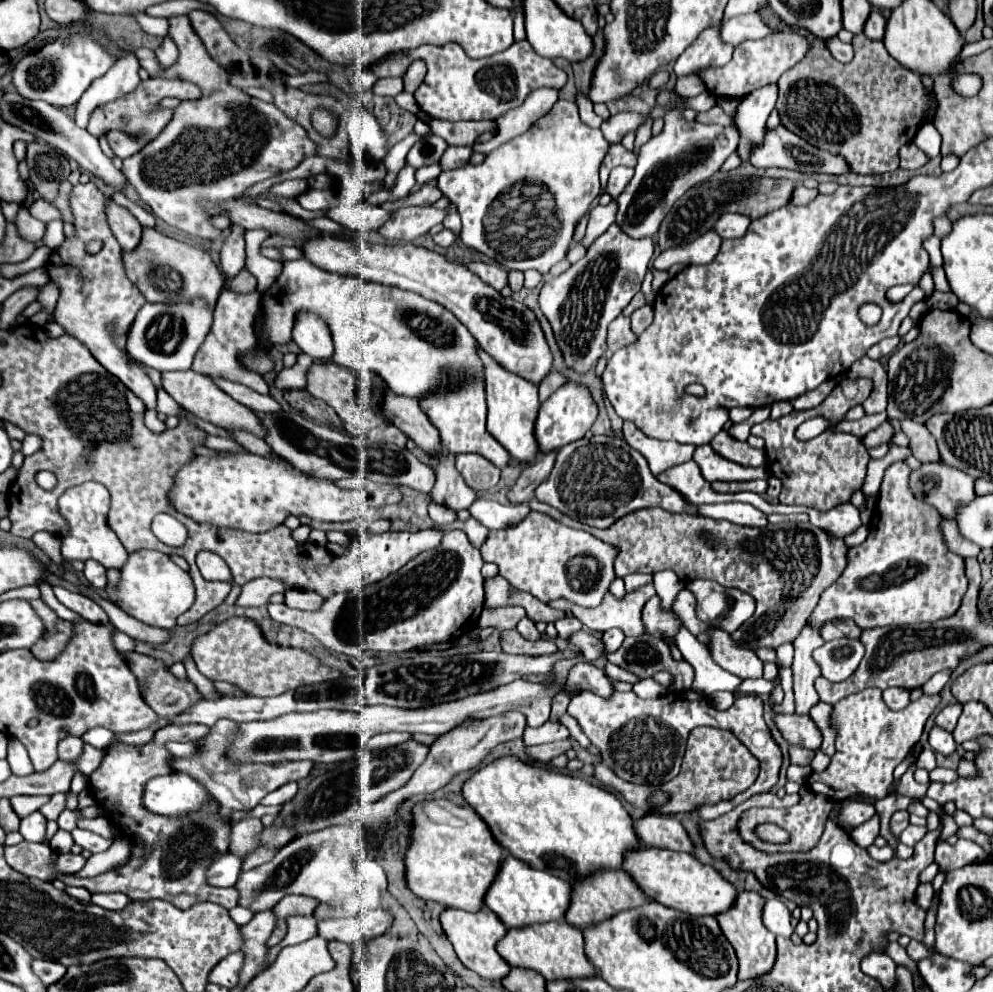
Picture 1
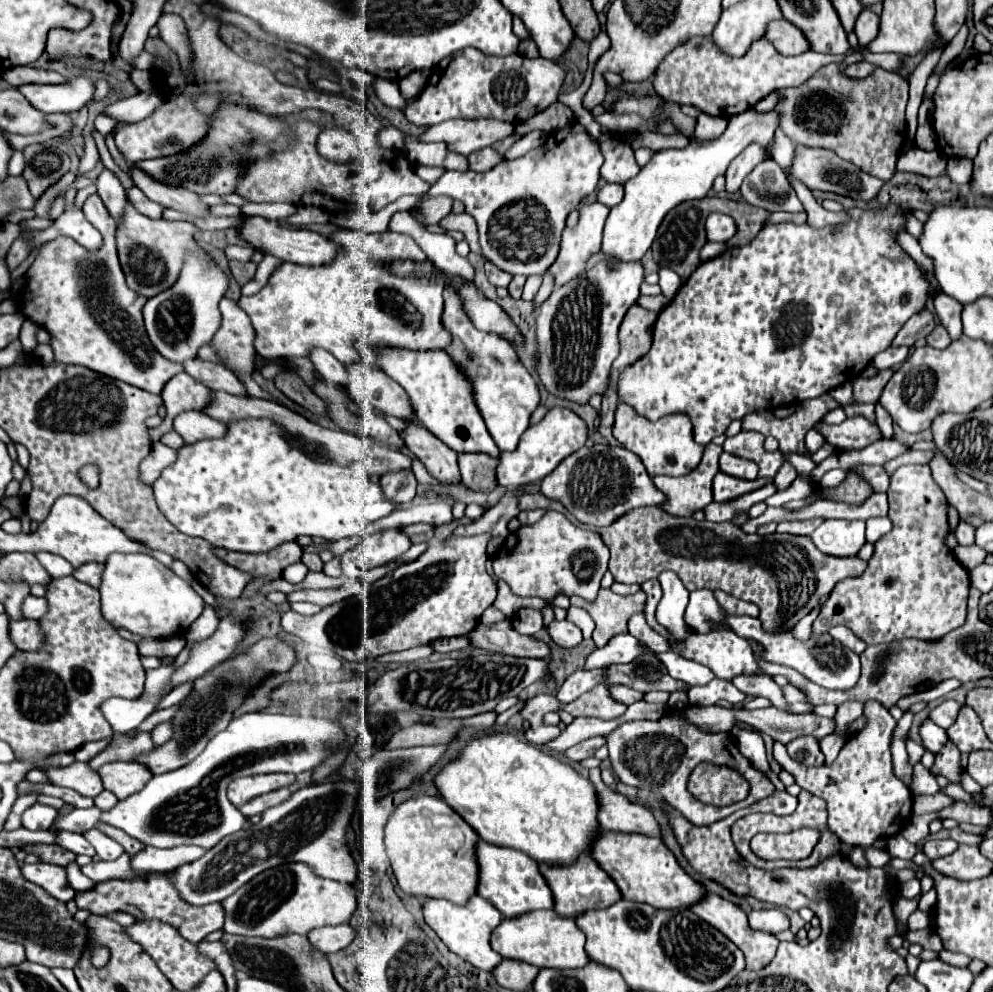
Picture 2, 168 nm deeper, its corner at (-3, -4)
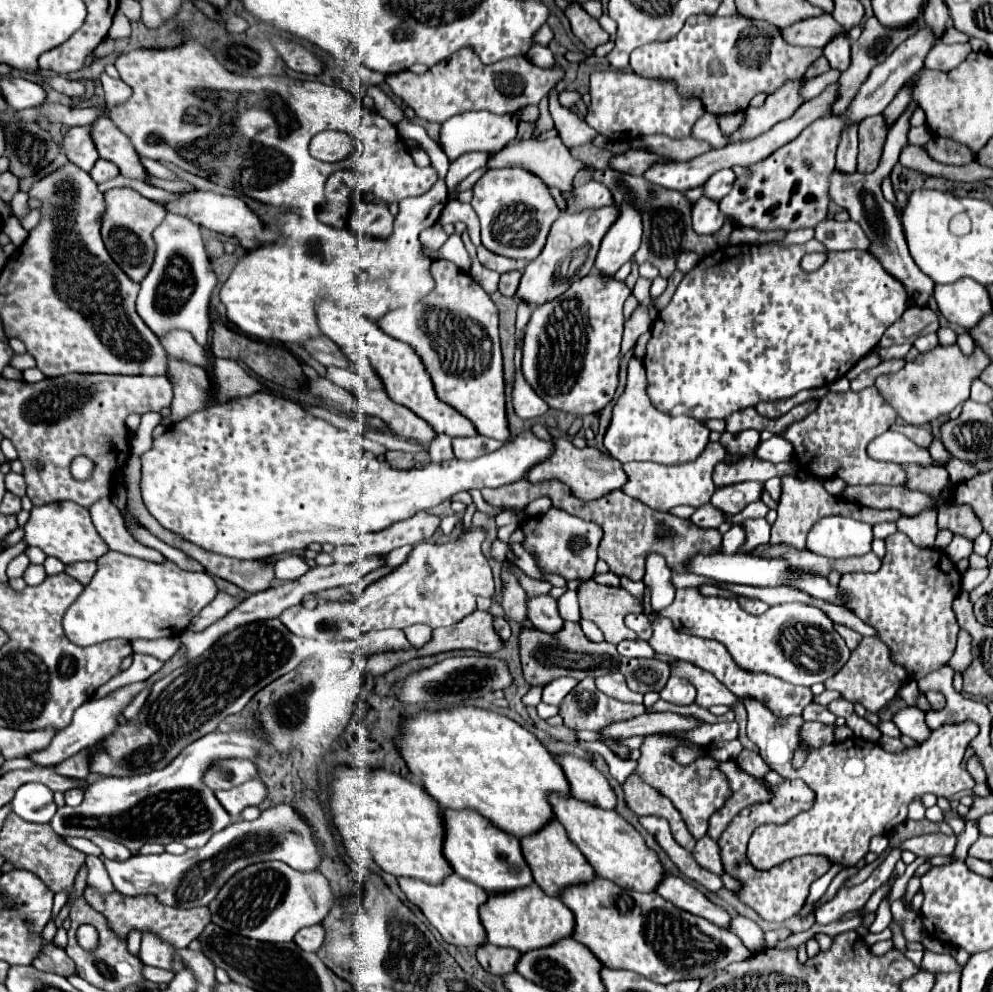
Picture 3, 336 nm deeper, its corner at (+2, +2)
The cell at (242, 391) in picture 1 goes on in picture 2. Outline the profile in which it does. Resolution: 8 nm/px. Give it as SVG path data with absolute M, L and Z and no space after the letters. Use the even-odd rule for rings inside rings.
M196 357L192 359L192 363L188 363L184 371L188 371L188 375L192 375L196 381L204 383L212 391L226 391L230 395L248 395L244 383L240 383L240 379L224 365L204 363Z

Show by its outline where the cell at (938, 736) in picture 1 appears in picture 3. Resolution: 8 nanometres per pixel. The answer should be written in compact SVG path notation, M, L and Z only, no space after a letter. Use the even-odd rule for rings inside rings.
M905 707L905 709L897 711L893 715L893 723L897 725L897 729L903 735L907 735L915 741L925 741L927 733L931 733L929 727L925 725L925 713L917 707Z

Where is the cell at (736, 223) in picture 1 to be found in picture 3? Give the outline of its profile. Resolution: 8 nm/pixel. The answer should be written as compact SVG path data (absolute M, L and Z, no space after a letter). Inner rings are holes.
M701 197L693 205L691 215L693 215L693 229L699 235L713 235L715 231L721 229L723 221L725 221L723 213L719 211L719 205L707 197Z

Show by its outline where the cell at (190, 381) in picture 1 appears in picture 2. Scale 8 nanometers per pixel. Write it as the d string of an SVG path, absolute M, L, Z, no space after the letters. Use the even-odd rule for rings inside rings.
M186 371L174 375L164 385L160 397L166 405L166 418L160 426L149 429L152 443L159 441L164 434L173 430L173 420L178 413L184 413L190 409L202 411L210 407L214 401L212 391L206 385L198 383L194 377L190 377Z

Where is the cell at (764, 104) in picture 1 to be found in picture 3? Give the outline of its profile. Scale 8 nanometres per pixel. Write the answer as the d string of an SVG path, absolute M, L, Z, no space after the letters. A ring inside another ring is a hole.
M723 169L723 171L717 171L715 175L711 175L705 185L703 185L703 195L711 201L721 201L729 191L731 191L731 185L735 181L735 173L731 169Z

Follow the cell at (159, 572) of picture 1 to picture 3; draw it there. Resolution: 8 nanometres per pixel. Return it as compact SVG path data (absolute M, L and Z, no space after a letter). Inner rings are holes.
M109 551L97 561L97 573L67 609L63 629L69 641L87 647L109 639L159 639L181 635L191 619L217 595L209 573L189 573L171 561L151 563Z

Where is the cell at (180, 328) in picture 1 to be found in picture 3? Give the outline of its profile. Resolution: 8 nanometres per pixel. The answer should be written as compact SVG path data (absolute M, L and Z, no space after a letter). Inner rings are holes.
M169 213L165 217L165 221L153 231L153 241L155 241L155 259L153 259L153 265L151 265L147 277L141 281L141 291L137 297L137 313L141 315L141 319L147 323L147 327L155 335L163 335L163 333L167 333L167 329L187 329L189 333L193 333L195 341L201 347L205 347L207 337L209 337L209 325L211 325L209 299L217 285L217 275L213 273L211 261L205 253L199 225L195 225L187 217Z

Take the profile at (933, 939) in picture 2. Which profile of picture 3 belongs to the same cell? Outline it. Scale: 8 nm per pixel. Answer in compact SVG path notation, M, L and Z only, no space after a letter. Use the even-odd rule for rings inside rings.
M925 951L921 969L923 969L923 971L929 971L929 973L959 971L959 967L955 965L955 959L953 959L951 955L937 955L937 953L931 953L931 951Z

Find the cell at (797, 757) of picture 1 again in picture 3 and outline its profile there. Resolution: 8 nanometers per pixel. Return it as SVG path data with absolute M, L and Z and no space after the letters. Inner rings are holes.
M807 721L803 725L803 743L811 745L815 749L823 747L823 745L835 741L833 731L835 731L833 725L825 725L825 723L817 723L817 721Z

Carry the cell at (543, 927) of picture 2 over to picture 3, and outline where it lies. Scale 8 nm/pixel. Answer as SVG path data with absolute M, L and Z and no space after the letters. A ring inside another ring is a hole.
M531 883L523 889L513 889L511 893L489 895L487 901L479 907L479 915L487 931L487 941L499 947L519 949L521 953L553 945L559 939L569 937L575 927L571 909L567 909L559 897L543 893L537 883Z

